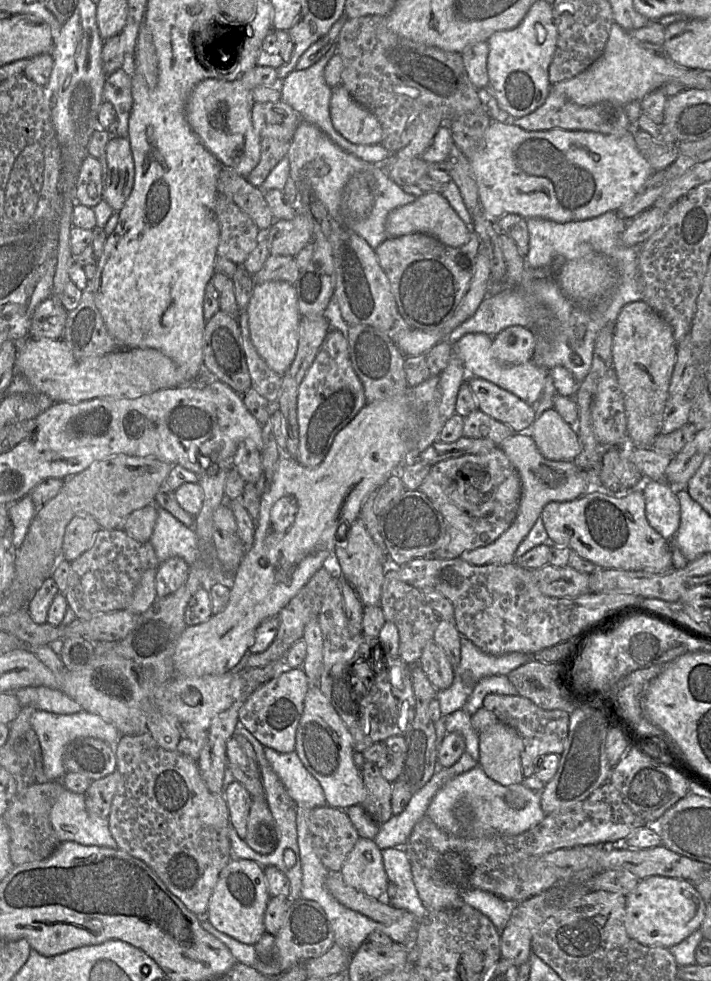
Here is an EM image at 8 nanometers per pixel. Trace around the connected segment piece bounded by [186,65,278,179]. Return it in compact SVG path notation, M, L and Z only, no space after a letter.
M254 66L233 81L208 78L192 90L186 105L186 118L203 145L225 167L232 168L245 179L257 166L261 155L261 137L252 124L253 90L262 85L278 84L276 69Z

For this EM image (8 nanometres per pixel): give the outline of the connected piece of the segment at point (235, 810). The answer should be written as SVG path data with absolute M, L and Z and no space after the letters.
M234 780L225 788L224 798L229 812L229 822L238 836L244 840L252 797L240 782Z

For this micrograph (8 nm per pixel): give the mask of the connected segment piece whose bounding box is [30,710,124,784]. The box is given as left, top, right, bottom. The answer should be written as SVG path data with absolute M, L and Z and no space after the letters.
M36 710L30 719L31 727L35 731L41 746L42 751L42 771L35 769L35 783L41 784L48 781L61 780L66 774L66 769L63 763L63 755L66 747L77 738L95 738L106 742L110 747L116 749L119 739L121 738L120 732L110 723L104 721L100 716L80 711L74 714L55 714L43 710Z

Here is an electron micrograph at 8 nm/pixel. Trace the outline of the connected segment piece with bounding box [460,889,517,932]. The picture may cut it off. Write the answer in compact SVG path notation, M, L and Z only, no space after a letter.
M469 890L460 894L464 902L487 916L501 932L507 925L517 903L483 890Z

